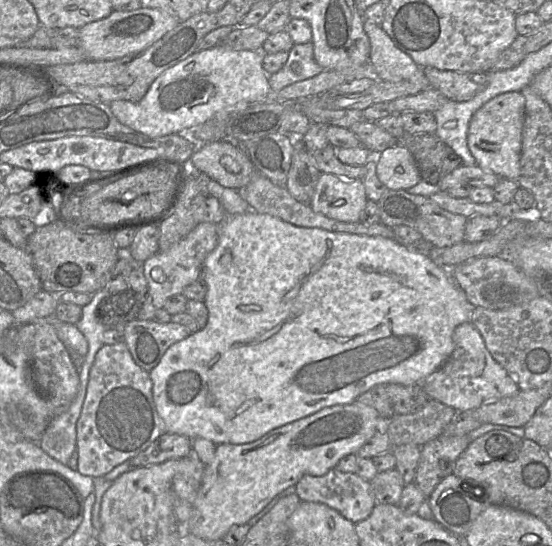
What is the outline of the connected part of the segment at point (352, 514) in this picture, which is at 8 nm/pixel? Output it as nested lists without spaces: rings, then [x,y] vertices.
[[[336,468],[330,469],[323,476],[305,475],[295,486],[295,493],[302,502],[325,504],[354,524],[367,518],[375,506],[369,481],[356,473],[341,472]]]

